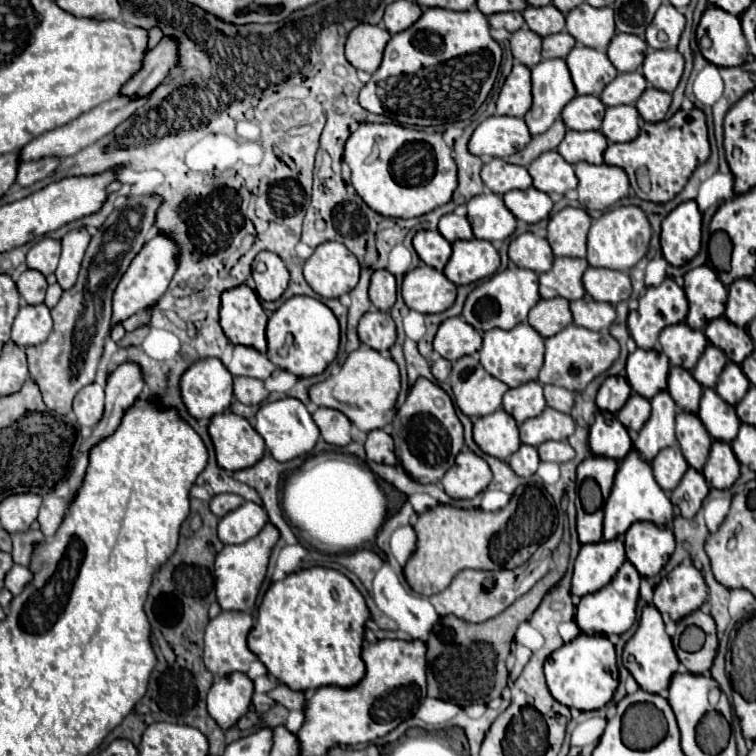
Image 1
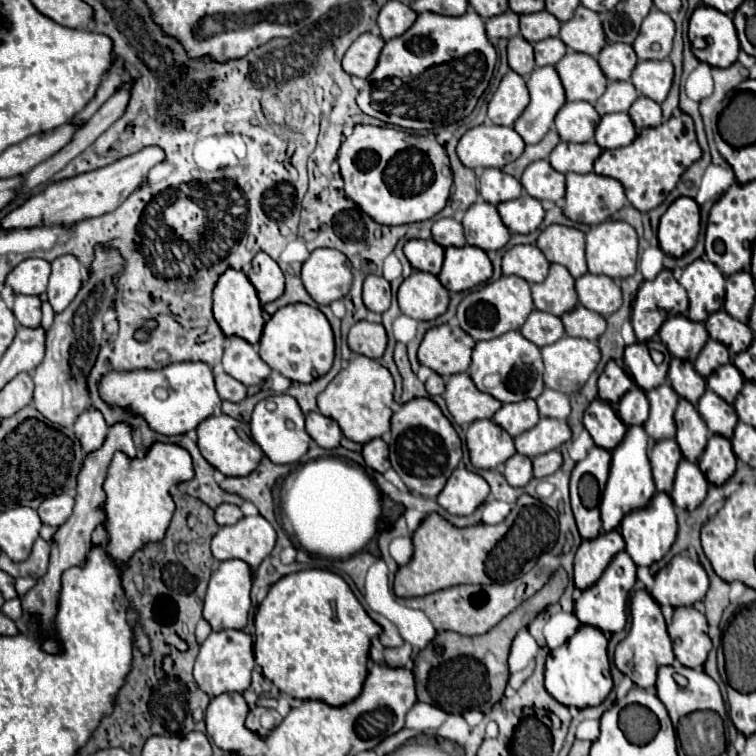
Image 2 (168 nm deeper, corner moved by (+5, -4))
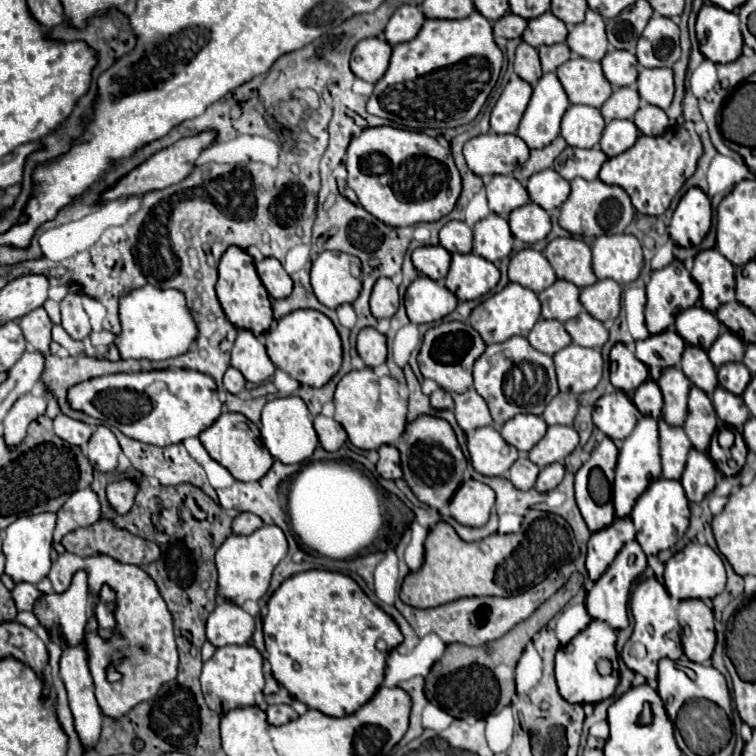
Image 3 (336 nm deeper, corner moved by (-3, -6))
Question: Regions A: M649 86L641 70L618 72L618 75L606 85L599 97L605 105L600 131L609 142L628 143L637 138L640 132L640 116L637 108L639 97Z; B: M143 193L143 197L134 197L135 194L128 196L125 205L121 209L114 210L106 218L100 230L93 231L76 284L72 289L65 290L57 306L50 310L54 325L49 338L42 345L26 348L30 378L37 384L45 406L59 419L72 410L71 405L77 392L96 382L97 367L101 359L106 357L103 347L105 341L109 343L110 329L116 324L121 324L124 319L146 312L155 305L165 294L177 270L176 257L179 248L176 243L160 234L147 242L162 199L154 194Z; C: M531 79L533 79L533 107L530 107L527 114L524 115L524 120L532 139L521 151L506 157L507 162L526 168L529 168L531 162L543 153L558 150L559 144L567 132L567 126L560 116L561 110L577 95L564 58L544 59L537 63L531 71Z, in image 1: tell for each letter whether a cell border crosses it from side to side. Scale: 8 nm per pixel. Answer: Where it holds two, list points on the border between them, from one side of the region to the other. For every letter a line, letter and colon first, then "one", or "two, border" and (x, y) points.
A: two, border (633, 106), (630, 104), (616, 104), (606, 108)
B: two, border (146, 241), (120, 276), (113, 289), (111, 304), (112, 326)
C: two, border (560, 116), (543, 132), (532, 136)

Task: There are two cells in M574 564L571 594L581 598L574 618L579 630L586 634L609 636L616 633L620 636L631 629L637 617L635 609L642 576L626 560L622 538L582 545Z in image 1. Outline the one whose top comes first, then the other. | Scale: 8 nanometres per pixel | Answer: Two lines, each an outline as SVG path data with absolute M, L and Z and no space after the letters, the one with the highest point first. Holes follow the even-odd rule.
M622 538L582 545L575 561L571 594L584 597L611 582L626 561Z
M626 560L621 568L617 570L617 574L613 576L611 582L584 597L580 597L580 603L576 606L576 616L574 620L577 622L579 630L586 634L600 635L622 635L635 623L635 609L637 609L637 599L640 597L639 586L642 576L633 564Z

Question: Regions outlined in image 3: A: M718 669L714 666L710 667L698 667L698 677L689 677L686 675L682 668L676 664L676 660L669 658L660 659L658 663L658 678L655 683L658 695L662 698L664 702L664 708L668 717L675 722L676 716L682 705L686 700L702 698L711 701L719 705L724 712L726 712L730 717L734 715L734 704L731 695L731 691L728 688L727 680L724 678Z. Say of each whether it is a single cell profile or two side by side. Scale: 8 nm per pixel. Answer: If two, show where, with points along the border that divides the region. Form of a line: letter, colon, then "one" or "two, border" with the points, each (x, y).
A: one

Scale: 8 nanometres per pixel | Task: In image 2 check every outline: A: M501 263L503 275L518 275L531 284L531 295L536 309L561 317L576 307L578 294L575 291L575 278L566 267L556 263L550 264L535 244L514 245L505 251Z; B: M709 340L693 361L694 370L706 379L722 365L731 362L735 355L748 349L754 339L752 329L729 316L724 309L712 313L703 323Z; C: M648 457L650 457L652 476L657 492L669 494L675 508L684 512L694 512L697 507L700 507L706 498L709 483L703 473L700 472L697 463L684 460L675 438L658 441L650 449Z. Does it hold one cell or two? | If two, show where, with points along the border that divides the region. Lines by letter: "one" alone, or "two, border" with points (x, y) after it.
A: two, border (551, 264), (543, 279), (531, 284)
B: two, border (709, 338), (711, 337), (722, 344), (732, 358)
C: two, border (683, 458), (677, 465), (673, 485), (668, 493)

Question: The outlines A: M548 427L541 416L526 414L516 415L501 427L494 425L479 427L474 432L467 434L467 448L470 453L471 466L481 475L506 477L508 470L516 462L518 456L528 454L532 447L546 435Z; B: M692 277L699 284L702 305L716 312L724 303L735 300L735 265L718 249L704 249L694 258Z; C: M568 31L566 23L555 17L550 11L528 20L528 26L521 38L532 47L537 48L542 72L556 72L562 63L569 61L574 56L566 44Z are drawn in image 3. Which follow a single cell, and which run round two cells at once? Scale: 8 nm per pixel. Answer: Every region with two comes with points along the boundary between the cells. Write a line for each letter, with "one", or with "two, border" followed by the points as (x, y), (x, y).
A: two, border (498, 427), (498, 432), (503, 440), (521, 453)
B: one
C: two, border (565, 42), (544, 44), (537, 48)

